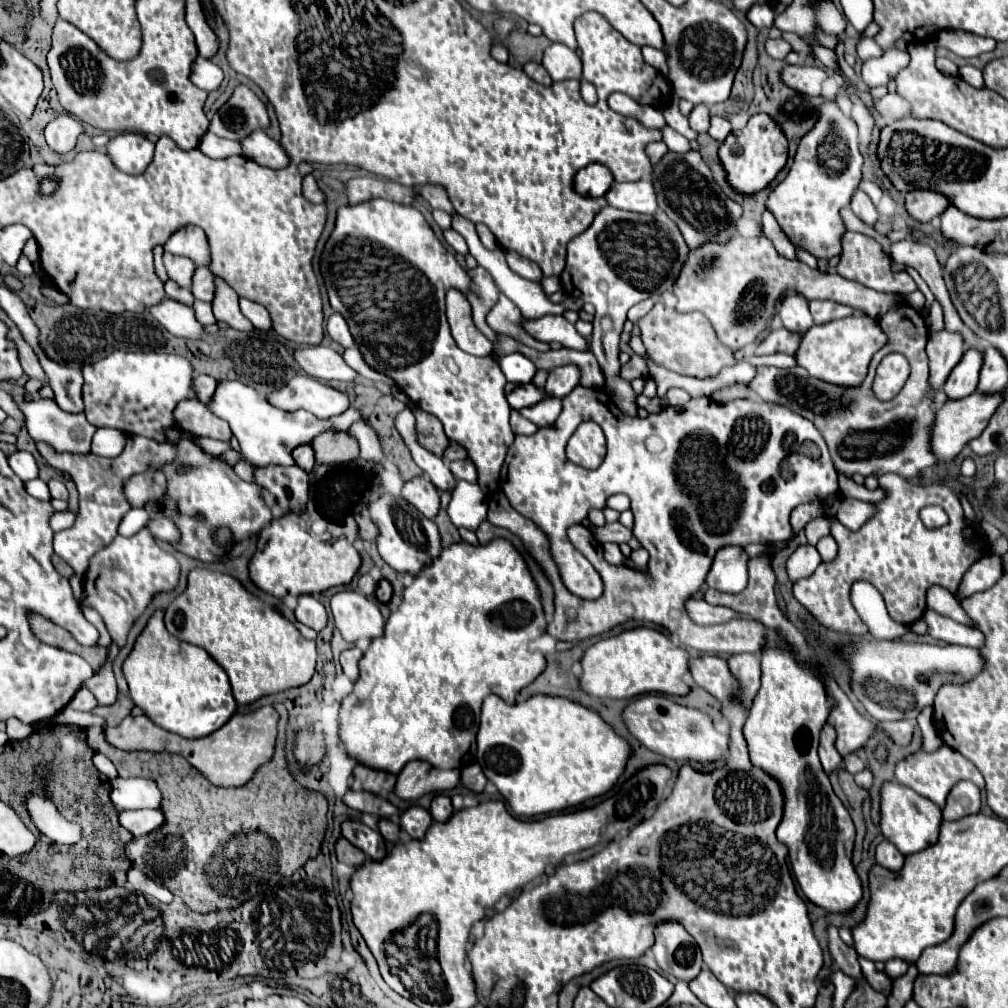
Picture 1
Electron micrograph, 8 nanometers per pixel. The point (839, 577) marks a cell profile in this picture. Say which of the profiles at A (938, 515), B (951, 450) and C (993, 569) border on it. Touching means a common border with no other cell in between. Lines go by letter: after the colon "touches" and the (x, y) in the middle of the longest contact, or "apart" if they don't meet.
A: touches (941, 508)
B: apart
C: touches (967, 571)

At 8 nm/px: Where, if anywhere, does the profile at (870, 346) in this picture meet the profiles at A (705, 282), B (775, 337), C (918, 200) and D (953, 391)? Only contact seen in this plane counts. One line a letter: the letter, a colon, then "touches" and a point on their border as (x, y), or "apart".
A: touches (868, 315)
B: touches (799, 345)
C: apart
D: apart

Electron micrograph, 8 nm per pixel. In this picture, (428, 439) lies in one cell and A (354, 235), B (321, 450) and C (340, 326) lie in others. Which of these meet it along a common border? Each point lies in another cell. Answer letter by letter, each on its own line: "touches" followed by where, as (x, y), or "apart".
A: touches (436, 417)
B: apart
C: apart

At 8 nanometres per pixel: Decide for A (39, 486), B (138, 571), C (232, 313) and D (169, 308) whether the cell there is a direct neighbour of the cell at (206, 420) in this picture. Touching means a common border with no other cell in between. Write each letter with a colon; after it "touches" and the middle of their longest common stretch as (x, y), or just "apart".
A: apart
B: apart
C: apart
D: apart

